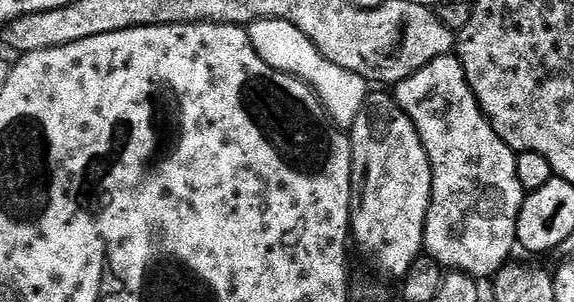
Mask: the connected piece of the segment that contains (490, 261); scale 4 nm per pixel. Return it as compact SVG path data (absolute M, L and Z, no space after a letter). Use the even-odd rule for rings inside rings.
M455 53L432 59L430 63L415 69L411 75L409 80L401 82L394 97L418 125L433 172L433 191L425 217L423 253L426 252L425 257L440 265L441 269L463 272L478 282L492 280L511 261L510 256L518 246L518 219L528 192L519 175L517 155L486 116L481 120L464 120L464 112L476 112L478 116L482 110L468 84L463 61ZM472 179L476 179L483 200L475 206L472 204L476 200L475 196L467 191Z

